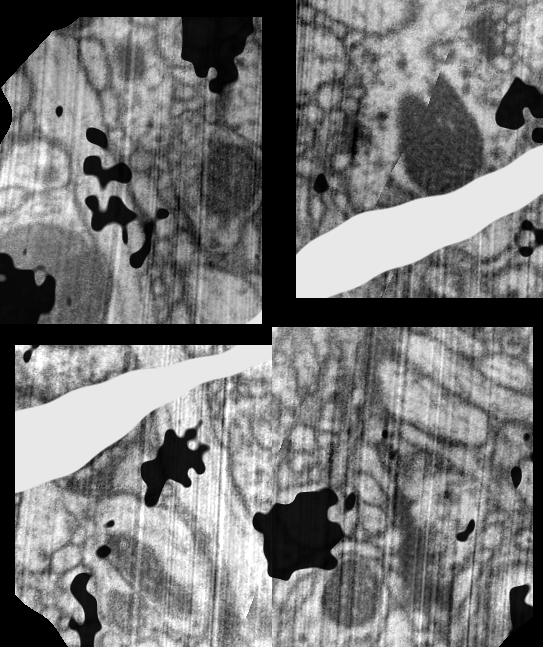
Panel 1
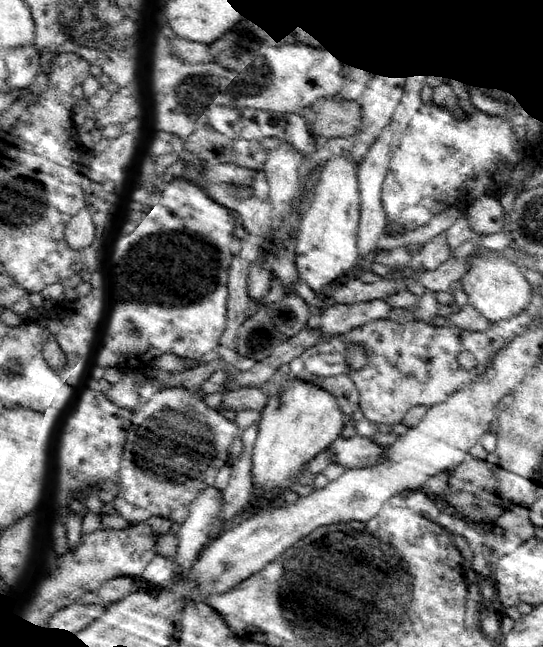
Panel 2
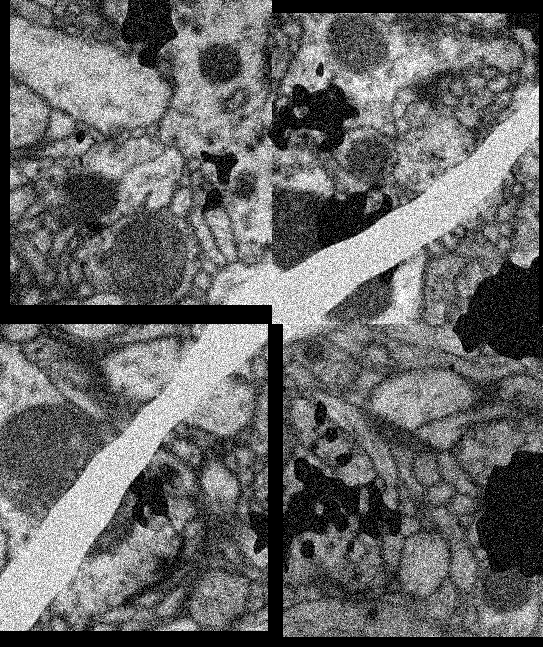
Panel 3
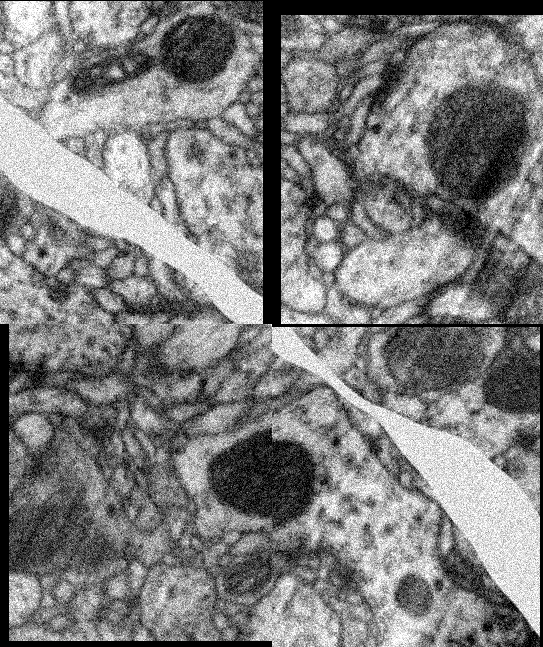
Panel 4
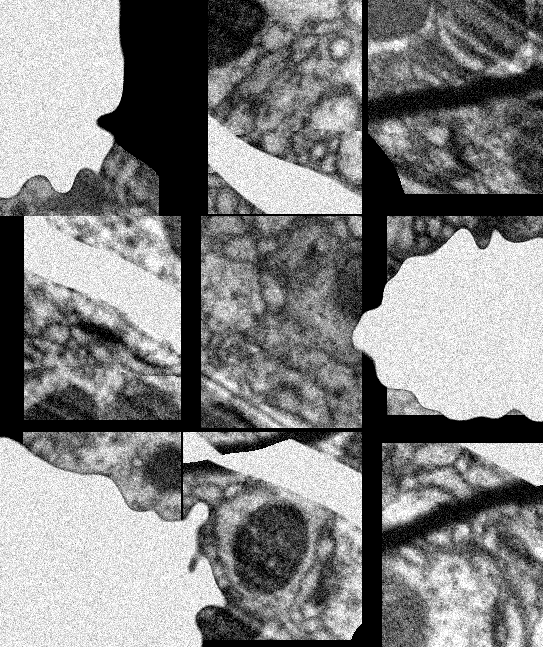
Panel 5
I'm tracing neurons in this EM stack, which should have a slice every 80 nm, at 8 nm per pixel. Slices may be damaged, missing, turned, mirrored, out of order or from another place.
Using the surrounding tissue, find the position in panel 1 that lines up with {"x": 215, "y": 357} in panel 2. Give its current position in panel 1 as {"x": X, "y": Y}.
{"x": 332, "y": 193}

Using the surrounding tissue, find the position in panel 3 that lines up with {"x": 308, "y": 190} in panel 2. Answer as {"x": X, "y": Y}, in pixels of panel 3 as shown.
{"x": 475, "y": 361}

